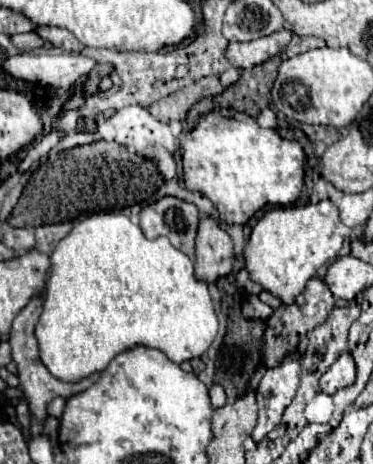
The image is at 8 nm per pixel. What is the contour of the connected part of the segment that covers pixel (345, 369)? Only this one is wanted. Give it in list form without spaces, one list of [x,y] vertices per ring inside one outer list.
[[[343,353],[343,355],[327,369],[327,373],[319,379],[321,391],[327,393],[327,395],[333,395],[333,393],[337,393],[339,389],[351,385],[351,383],[355,381],[355,371],[357,371],[355,361],[351,359],[349,353]]]

